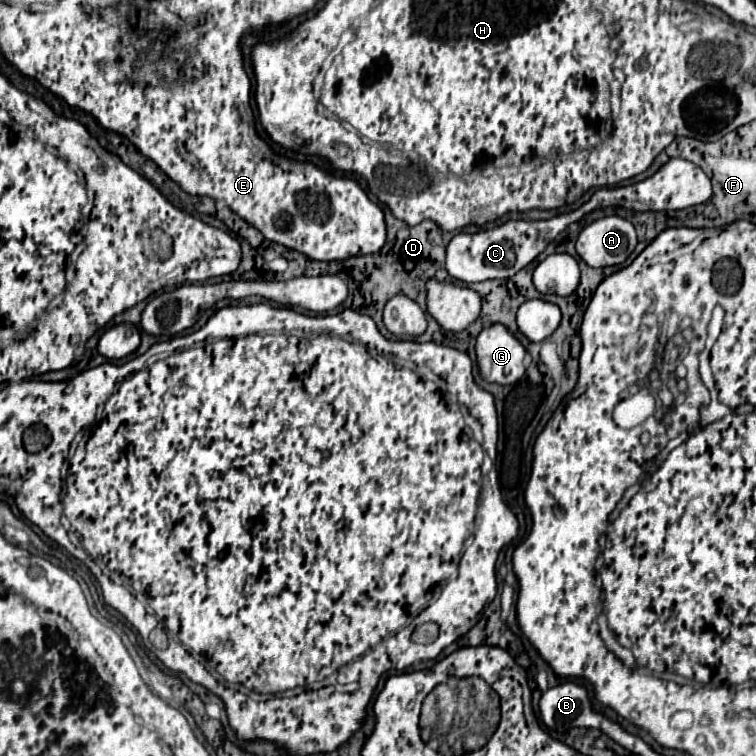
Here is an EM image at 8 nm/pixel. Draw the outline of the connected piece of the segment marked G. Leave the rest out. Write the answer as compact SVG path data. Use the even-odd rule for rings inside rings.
M493 323L477 335L477 367L485 381L511 385L525 373L525 349L519 339L501 323Z

